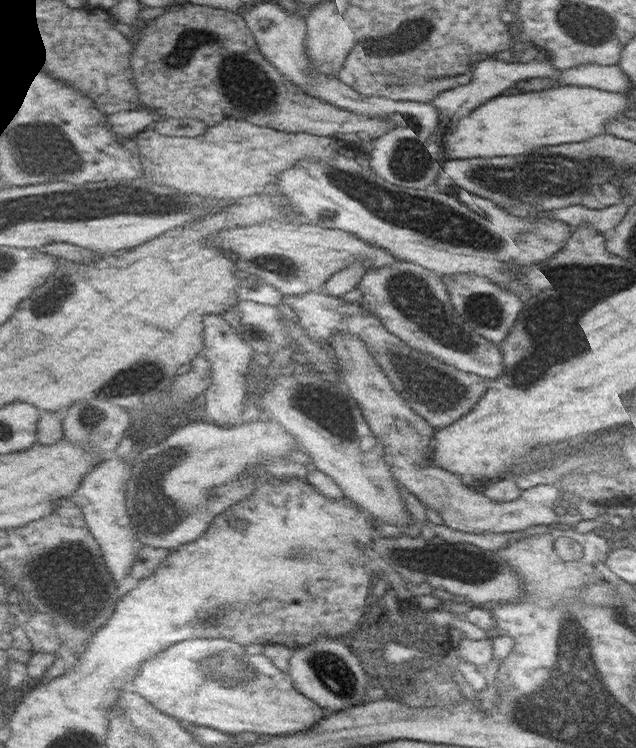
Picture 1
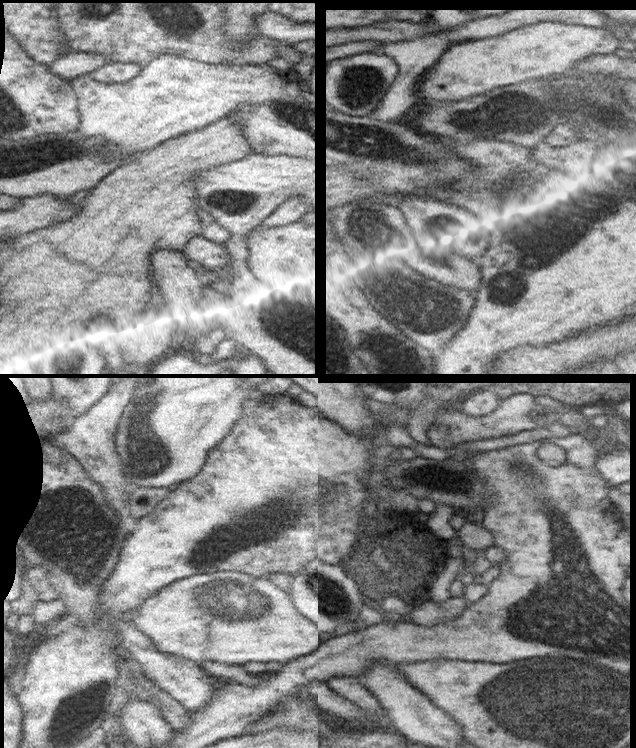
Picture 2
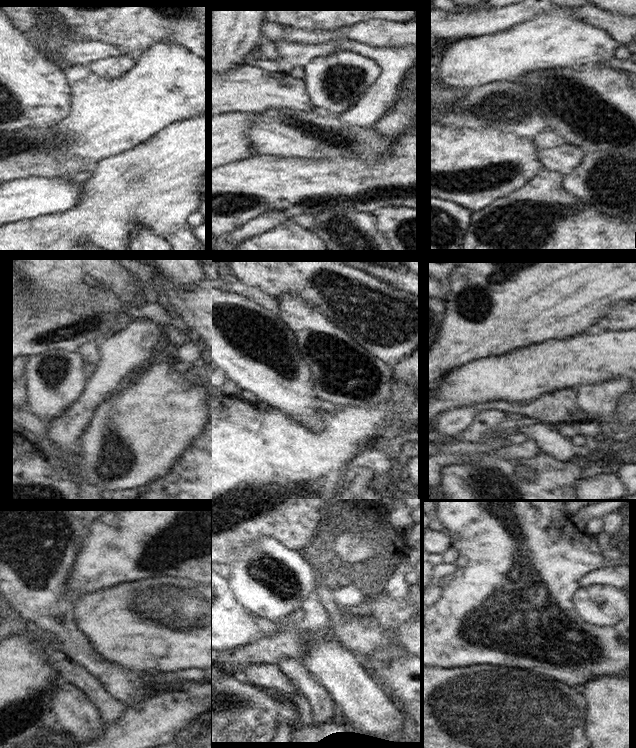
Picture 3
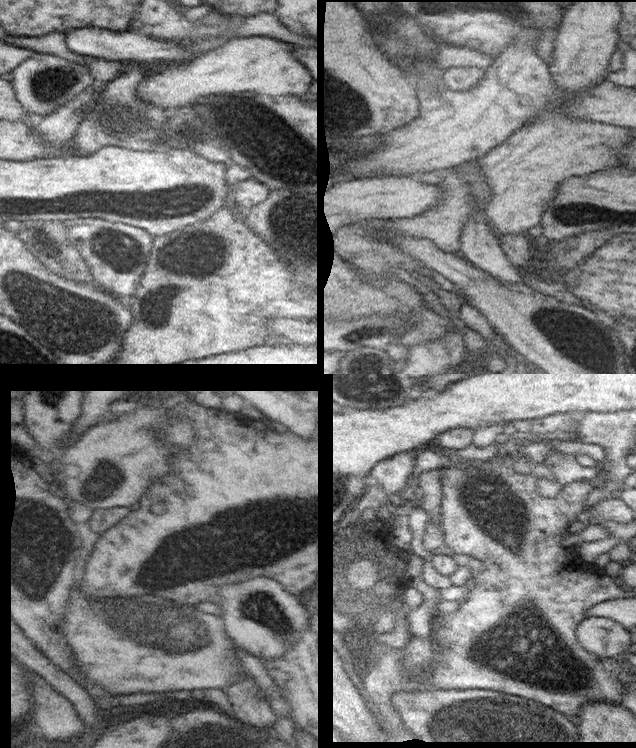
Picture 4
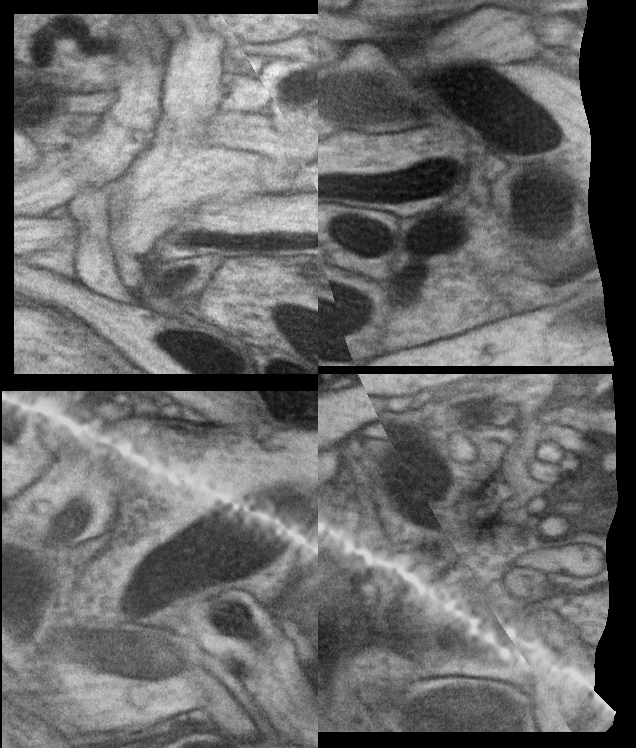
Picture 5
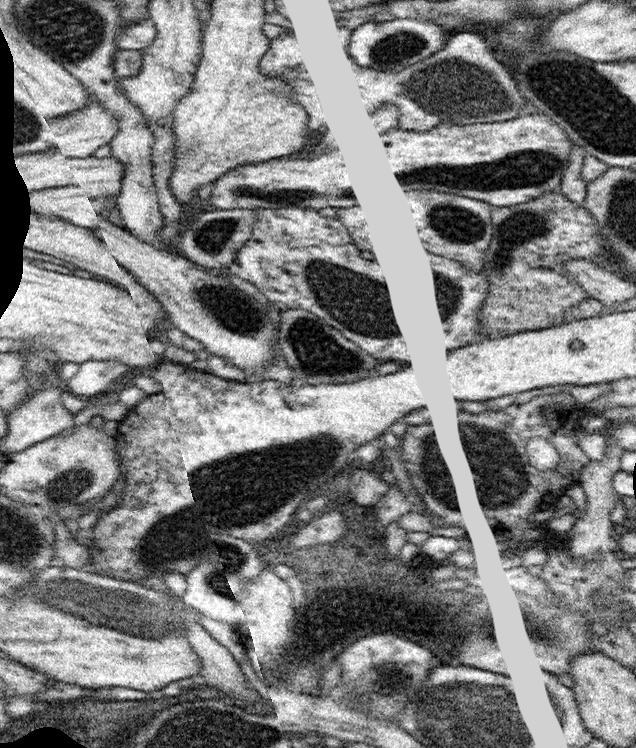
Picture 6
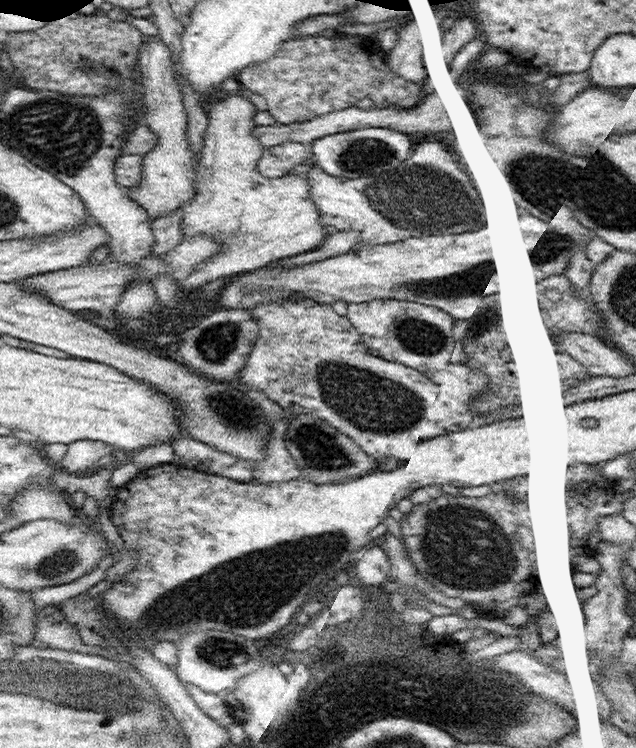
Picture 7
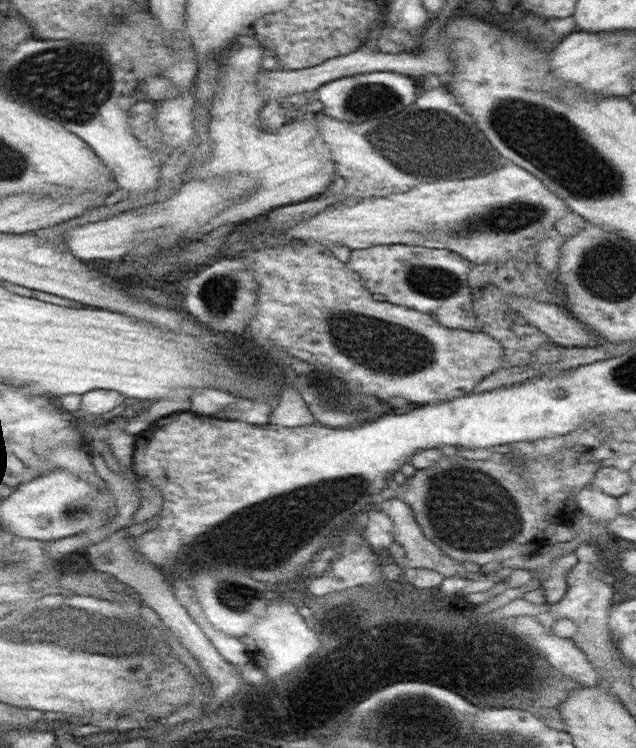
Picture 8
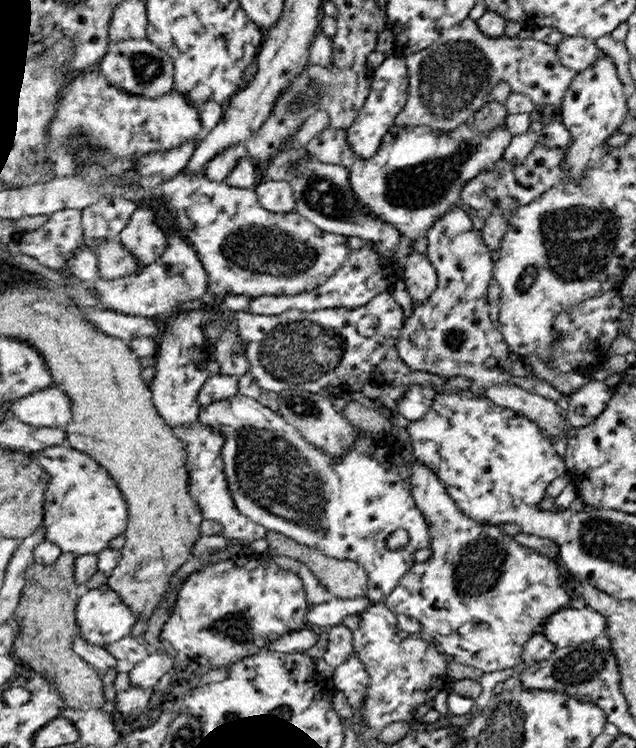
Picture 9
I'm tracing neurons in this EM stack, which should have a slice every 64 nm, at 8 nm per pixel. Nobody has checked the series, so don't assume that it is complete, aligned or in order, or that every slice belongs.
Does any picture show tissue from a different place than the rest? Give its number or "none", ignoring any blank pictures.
9

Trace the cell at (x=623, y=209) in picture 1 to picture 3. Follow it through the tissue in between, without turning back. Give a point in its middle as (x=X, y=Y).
(x=565, y=159)

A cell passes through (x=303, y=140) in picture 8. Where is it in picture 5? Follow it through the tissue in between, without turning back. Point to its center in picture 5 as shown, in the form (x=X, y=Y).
(x=176, y=170)

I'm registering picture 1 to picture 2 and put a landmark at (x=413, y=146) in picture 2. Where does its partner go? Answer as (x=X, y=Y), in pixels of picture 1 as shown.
(x=462, y=223)

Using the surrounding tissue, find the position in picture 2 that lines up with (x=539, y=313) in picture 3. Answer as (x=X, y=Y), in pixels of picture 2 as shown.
(x=574, y=295)

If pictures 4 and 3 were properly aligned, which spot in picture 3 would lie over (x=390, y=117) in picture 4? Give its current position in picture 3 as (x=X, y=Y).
(x=45, y=115)

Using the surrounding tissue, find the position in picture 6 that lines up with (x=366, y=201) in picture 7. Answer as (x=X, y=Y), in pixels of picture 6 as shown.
(x=399, y=91)

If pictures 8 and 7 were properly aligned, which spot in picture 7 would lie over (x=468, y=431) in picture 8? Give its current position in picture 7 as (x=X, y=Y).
(x=465, y=467)

